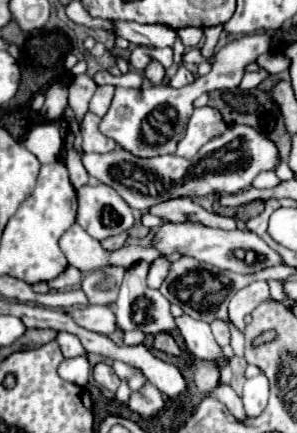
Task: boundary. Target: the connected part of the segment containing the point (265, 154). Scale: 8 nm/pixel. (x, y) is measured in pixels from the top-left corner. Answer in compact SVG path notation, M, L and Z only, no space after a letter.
M231 125L227 131L209 143L205 143L193 159L183 159L177 155L171 157L131 157L131 153L123 149L113 149L111 153L81 153L79 155L87 173L97 177L101 183L113 187L129 207L137 211L149 211L151 205L159 201L167 201L171 197L181 197L183 193L207 195L211 191L217 193L239 193L251 185L255 175L265 169L275 169L277 165L277 149L247 125Z

